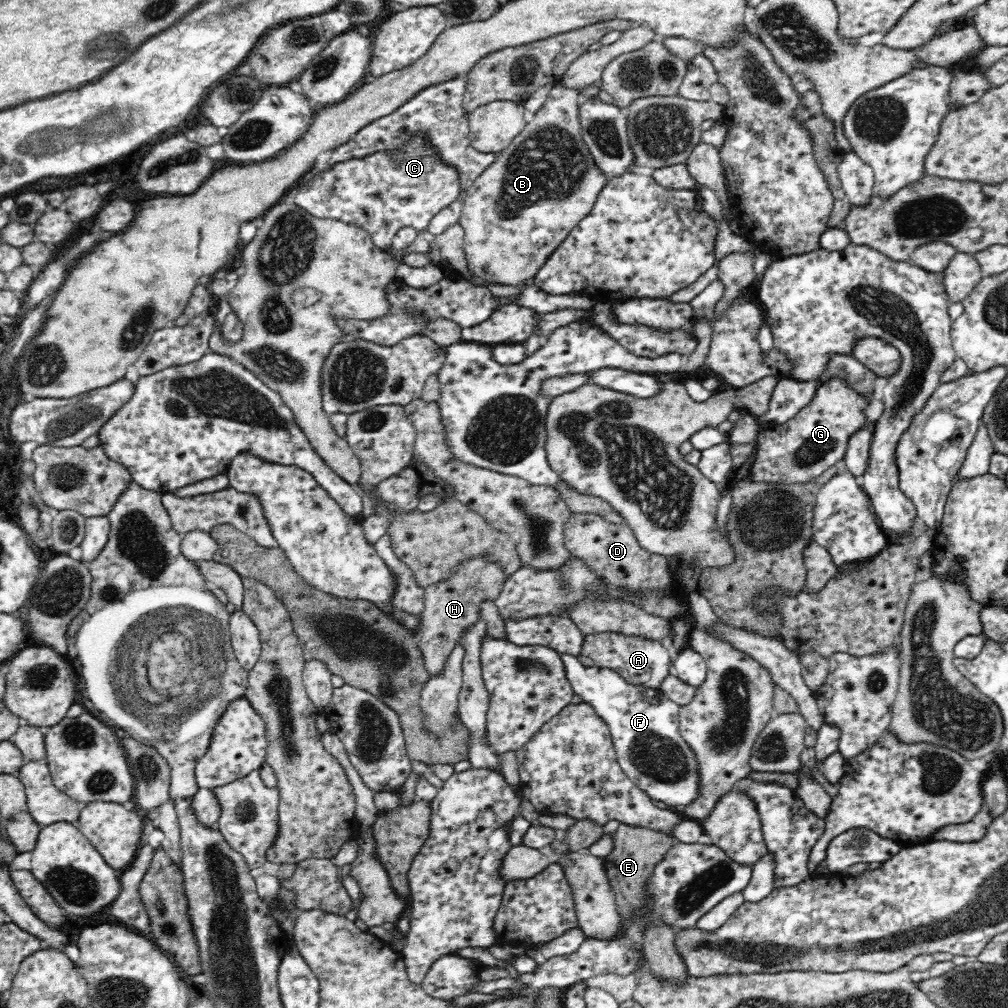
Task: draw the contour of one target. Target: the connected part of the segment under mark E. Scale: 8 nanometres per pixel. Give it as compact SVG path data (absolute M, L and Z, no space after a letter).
M620 823L612 835L612 852L604 859L604 866L615 892L615 903L621 916L628 918L630 912L644 902L644 882L650 878L654 866L658 864L676 840L670 834L646 827L632 827Z

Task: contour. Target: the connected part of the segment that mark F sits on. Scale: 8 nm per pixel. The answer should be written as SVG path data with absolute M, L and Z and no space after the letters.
M561 654L567 679L571 682L575 694L582 697L596 711L609 727L616 758L628 778L635 782L640 790L648 793L650 798L665 802L668 808L680 809L692 802L698 796L698 769L694 753L680 734L679 704L666 698L661 689L651 689L647 686L634 685L626 682L615 670L586 667L578 657Z

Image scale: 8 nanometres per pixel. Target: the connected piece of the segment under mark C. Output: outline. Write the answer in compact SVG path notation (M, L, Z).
M416 135L399 153L374 153L363 159L352 159L336 163L331 169L314 175L308 182L297 187L295 204L318 218L342 221L346 224L366 230L371 234L373 243L388 250L392 239L400 228L412 226L418 232L427 228L430 221L441 210L462 197L460 179L456 169L446 165L436 157L430 145Z

